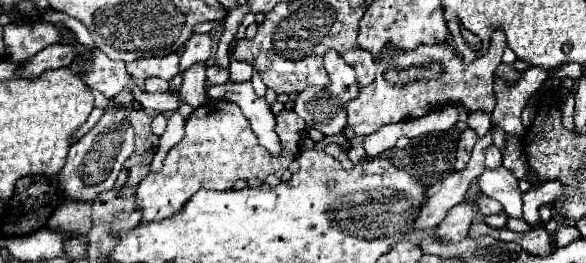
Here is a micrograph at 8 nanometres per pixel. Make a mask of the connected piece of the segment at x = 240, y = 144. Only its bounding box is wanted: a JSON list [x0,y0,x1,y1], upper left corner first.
[136,100,308,222]

